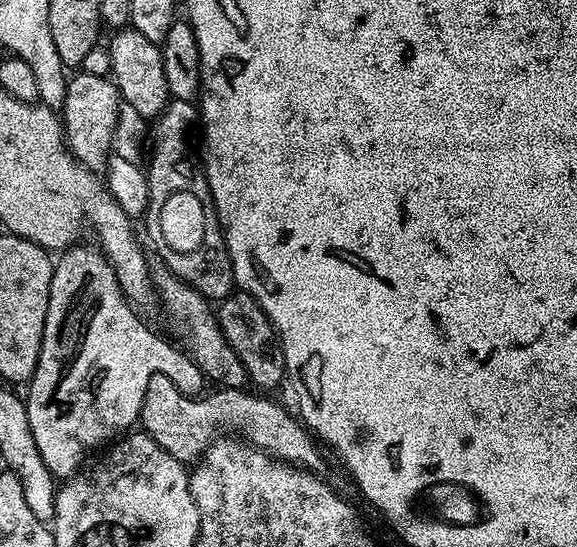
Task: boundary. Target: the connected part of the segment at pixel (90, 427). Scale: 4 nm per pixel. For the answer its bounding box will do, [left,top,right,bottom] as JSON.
[23,243,194,479]

